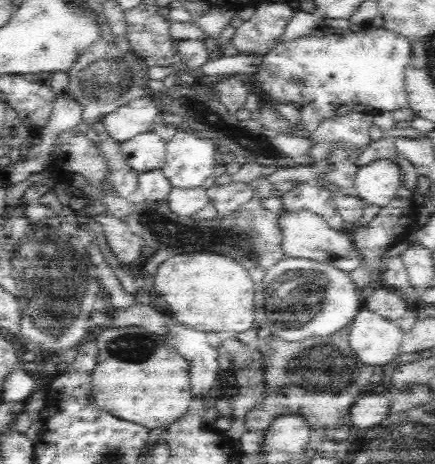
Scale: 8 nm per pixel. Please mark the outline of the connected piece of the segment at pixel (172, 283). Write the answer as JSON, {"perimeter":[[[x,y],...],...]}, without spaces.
{"perimeter":[[[191,252],[179,255],[170,255],[167,260],[159,264],[153,275],[152,292],[160,295],[166,305],[168,313],[183,325],[204,330],[204,332],[246,332],[256,327],[254,324],[254,282],[250,280],[248,272],[230,256],[212,254],[212,252]]]}

